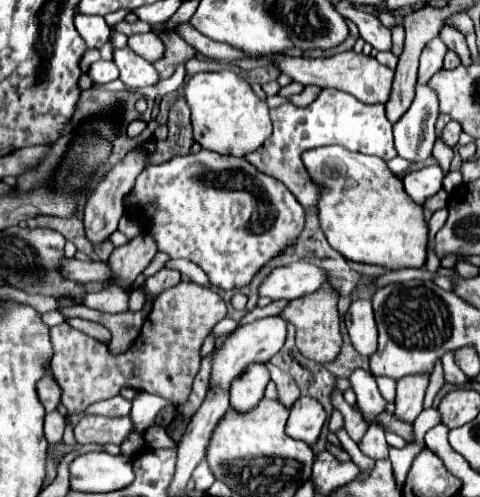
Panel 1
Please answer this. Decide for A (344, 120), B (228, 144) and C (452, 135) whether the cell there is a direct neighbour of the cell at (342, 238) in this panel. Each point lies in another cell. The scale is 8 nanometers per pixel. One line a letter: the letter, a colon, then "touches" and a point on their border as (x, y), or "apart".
A: touches (332, 145)
B: apart
C: apart

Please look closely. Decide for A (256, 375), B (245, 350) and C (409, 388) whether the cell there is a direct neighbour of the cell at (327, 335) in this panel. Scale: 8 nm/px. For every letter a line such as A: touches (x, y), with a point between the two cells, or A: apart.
A: apart
B: touches (284, 318)
C: apart

